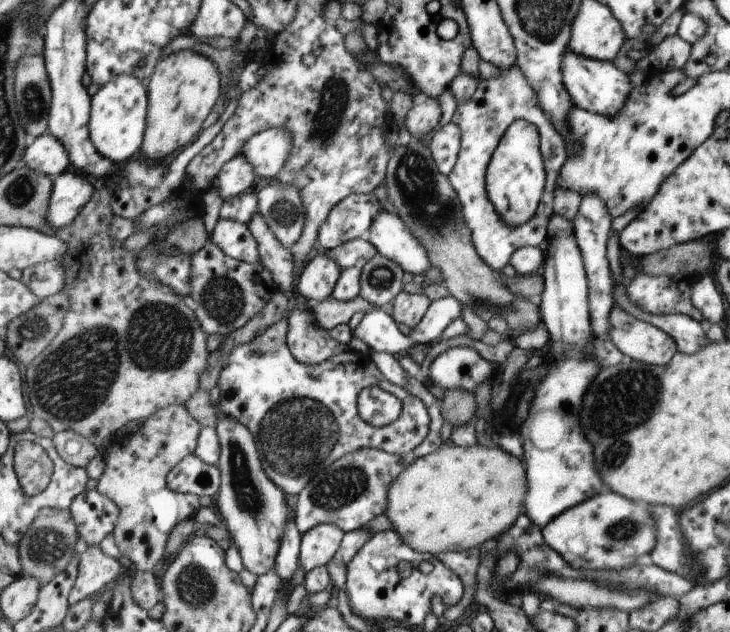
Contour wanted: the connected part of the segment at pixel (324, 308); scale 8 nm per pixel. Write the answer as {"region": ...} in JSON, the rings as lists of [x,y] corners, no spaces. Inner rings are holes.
{"region":[[[359,296],[345,302],[333,300],[331,297],[325,302],[314,302],[314,305],[311,306],[311,312],[313,312],[313,318],[315,318],[317,325],[326,331],[337,326],[337,324],[347,324],[355,312],[365,314],[375,309],[367,300],[363,300]]]}

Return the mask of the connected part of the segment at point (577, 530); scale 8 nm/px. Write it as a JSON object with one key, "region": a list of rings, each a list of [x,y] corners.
{"region":[[[603,490],[601,493],[592,496],[591,499],[584,500],[564,511],[561,515],[548,522],[549,528],[541,528],[542,539],[553,552],[559,554],[567,566],[583,570],[619,570],[625,566],[631,566],[633,562],[639,560],[646,562],[649,552],[653,551],[656,544],[655,522],[645,510],[645,505],[636,501],[625,500],[618,494],[609,490]]]}

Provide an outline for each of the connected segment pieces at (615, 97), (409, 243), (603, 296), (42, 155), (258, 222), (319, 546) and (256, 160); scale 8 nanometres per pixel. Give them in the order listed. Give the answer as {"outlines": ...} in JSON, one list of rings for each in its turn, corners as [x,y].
{"outlines":[[[[567,48],[561,64],[561,82],[574,106],[586,113],[597,113],[613,118],[627,102],[631,84],[627,73],[617,70],[611,61],[600,61],[585,56],[577,56]]],[[[379,212],[373,218],[365,239],[376,251],[401,266],[401,270],[415,276],[429,269],[429,260],[423,246],[411,236],[401,219],[395,213]]],[[[585,194],[580,196],[579,208],[577,214],[572,220],[572,230],[577,244],[580,245],[581,256],[583,257],[584,268],[588,272],[589,284],[589,312],[592,318],[593,336],[599,340],[608,340],[607,338],[607,316],[611,312],[611,290],[613,290],[613,282],[611,282],[611,273],[607,265],[605,257],[605,242],[609,232],[611,232],[610,214],[605,208],[604,202],[599,200],[599,196],[595,194]]],[[[49,133],[30,140],[23,162],[29,168],[46,173],[52,178],[63,174],[69,165],[71,166],[69,152],[65,150],[65,144],[61,144],[61,140],[57,140],[57,136]]],[[[255,214],[247,224],[251,234],[255,236],[260,253],[260,264],[269,271],[277,290],[285,292],[293,288],[293,272],[295,264],[289,251],[277,242],[277,238],[269,232],[261,215]]],[[[318,524],[305,531],[301,535],[298,552],[298,562],[304,572],[320,566],[325,567],[339,550],[343,536],[344,532],[334,524]]],[[[268,128],[249,139],[239,156],[245,156],[245,160],[253,164],[257,177],[272,178],[281,171],[290,151],[292,140],[289,130]]]]}

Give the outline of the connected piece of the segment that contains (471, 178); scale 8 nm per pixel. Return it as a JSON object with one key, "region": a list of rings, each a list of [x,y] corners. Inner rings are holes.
{"region":[[[515,65],[511,68],[502,68],[499,76],[487,80],[480,79],[476,82],[476,89],[473,96],[455,107],[450,122],[457,124],[461,130],[459,152],[455,159],[453,168],[448,172],[449,184],[457,194],[461,204],[461,214],[465,220],[465,226],[471,232],[471,244],[473,244],[479,258],[489,268],[500,269],[509,263],[513,252],[521,247],[545,247],[545,228],[552,214],[553,188],[559,169],[563,166],[565,148],[561,142],[561,136],[555,134],[549,117],[541,112],[537,106],[537,93],[527,84],[525,76],[519,72]],[[516,120],[530,122],[537,129],[539,137],[539,149],[542,158],[542,165],[545,172],[544,187],[537,210],[525,224],[517,228],[509,228],[503,224],[503,220],[495,214],[493,205],[484,192],[484,178],[488,168],[491,155],[500,143],[501,136],[507,128]]]}

